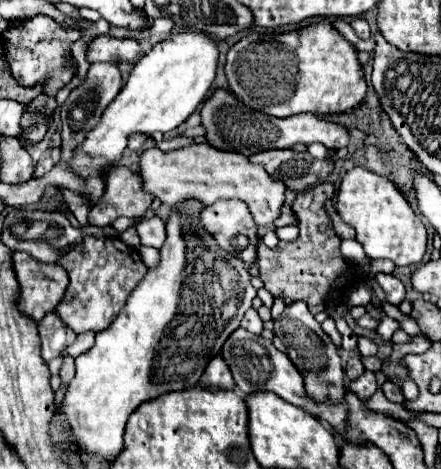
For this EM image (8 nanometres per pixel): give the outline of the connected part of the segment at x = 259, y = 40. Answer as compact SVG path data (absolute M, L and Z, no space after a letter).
M329 22L283 34L249 32L229 48L225 74L231 92L239 100L253 110L277 118L289 118L301 112L349 112L359 106L367 90L355 46L351 46Z

